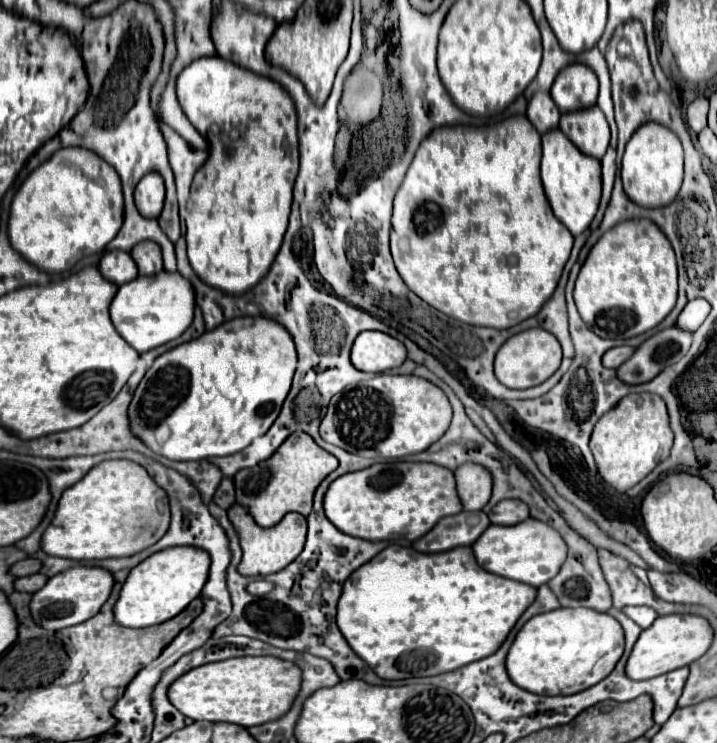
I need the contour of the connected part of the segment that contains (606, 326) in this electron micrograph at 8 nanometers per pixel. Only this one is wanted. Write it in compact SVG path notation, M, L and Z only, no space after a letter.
M644 218L624 220L610 228L590 250L580 268L574 302L590 330L602 338L628 340L658 326L674 308L678 268L670 240Z

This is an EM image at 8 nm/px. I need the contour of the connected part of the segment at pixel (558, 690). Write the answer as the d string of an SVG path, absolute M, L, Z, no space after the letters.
M556 608L552 612L536 614L522 626L508 652L506 668L514 684L534 694L550 694L550 696L576 694L604 680L614 670L622 652L624 652L624 630L616 618L612 618L606 612L602 614L590 608Z

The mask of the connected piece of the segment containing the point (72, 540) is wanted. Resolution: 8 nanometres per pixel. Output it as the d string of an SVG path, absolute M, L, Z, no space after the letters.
M104 460L62 494L56 516L44 532L42 550L74 560L132 556L156 544L168 526L168 494L150 478L146 468L132 460Z

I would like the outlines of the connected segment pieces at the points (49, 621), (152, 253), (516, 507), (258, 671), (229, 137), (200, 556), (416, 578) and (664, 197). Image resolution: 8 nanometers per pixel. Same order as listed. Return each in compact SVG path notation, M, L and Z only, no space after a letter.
M74 566L52 576L48 584L32 596L30 612L36 624L40 624L42 628L62 630L74 624L82 624L84 620L92 618L108 600L112 588L114 588L112 572L98 566Z
M152 240L138 242L130 254L138 266L140 276L152 276L162 270L162 250L156 242Z
M502 500L490 510L490 522L492 524L502 524L502 526L512 526L520 524L526 520L528 514L528 504L522 500Z
M254 656L254 658L228 658L224 662L212 662L198 666L184 676L180 676L172 686L170 686L170 702L188 718L192 720L208 720L208 722L232 722L240 726L258 726L264 722L278 720L284 716L292 702L296 700L300 692L300 682L302 682L302 670L286 660L274 658L274 656Z
M220 56L194 60L178 76L176 92L184 114L210 144L208 160L196 172L188 198L188 260L206 284L238 296L238 292L250 290L250 286L266 276L288 228L292 188L300 160L296 108L290 94L278 82L244 70Z
M172 546L152 554L132 568L122 586L120 598L114 606L118 624L126 628L146 628L178 616L202 592L208 580L208 570L210 556L196 546Z
M390 544L374 560L366 562L350 580L338 602L338 628L346 636L350 648L370 664L370 668L386 680L402 680L414 676L414 654L416 654L416 676L436 676L480 658L494 654L516 620L536 600L538 590L524 582L514 582L486 572L478 566L470 546L454 548L440 554L414 554L412 546Z
M658 122L642 124L626 144L626 152L622 158L622 182L626 194L636 204L646 208L670 204L670 200L674 200L682 184L682 160L682 144L670 128Z

